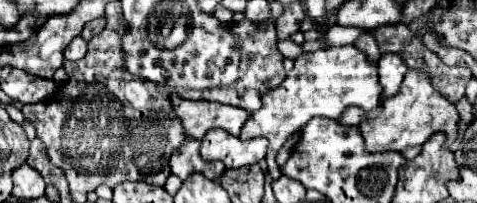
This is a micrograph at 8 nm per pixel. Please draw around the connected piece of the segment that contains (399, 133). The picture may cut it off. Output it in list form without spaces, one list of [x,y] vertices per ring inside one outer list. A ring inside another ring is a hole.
[[[409,70],[405,74],[399,94],[383,100],[383,112],[375,120],[361,122],[359,126],[361,126],[361,134],[365,138],[367,150],[373,150],[373,152],[421,146],[435,132],[445,132],[447,146],[451,146],[459,136],[459,112],[449,98],[445,98],[441,92],[437,92],[437,88],[433,88],[429,74],[425,74],[423,70]]]

